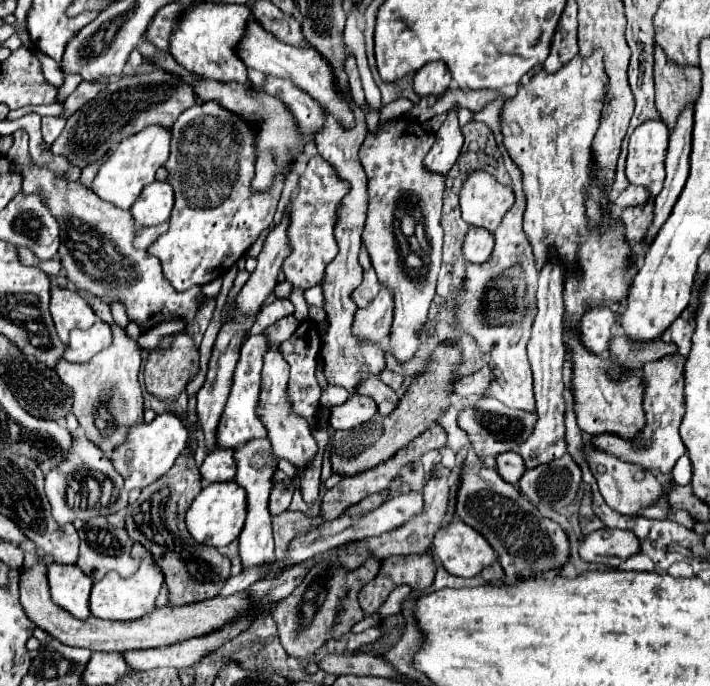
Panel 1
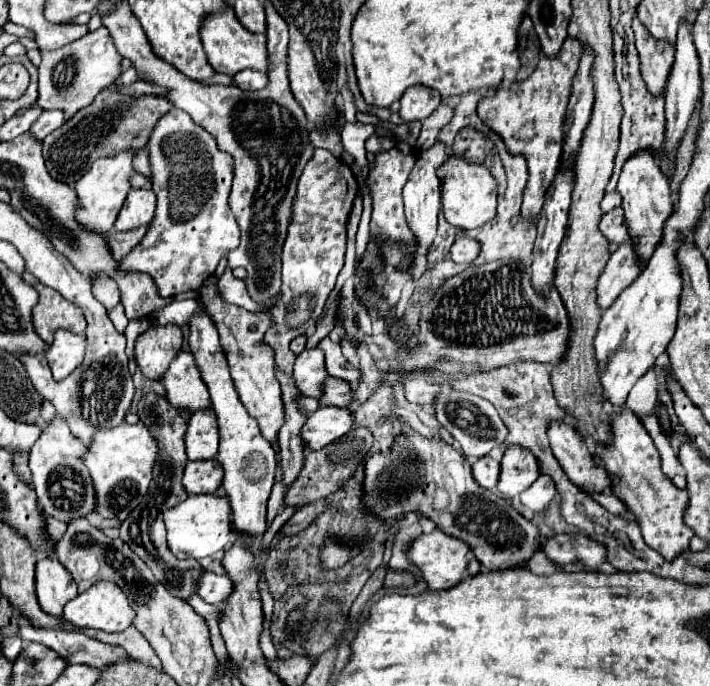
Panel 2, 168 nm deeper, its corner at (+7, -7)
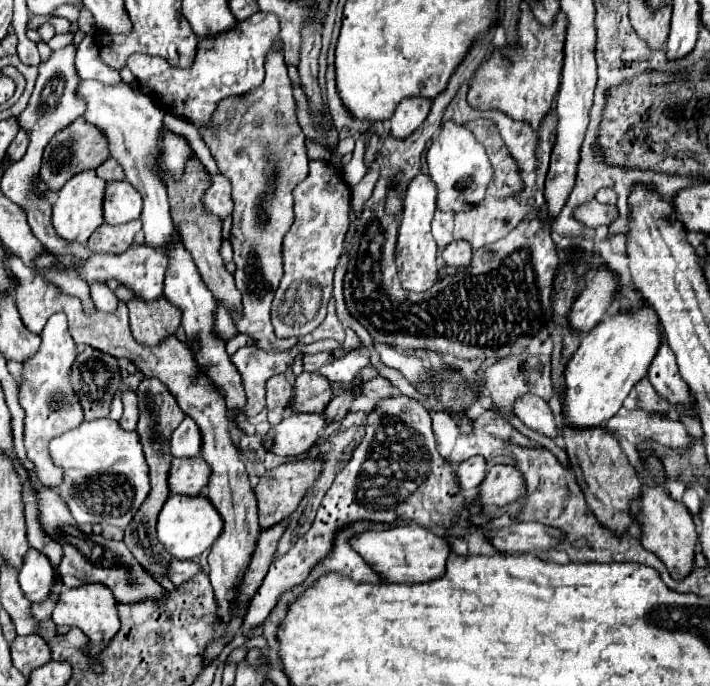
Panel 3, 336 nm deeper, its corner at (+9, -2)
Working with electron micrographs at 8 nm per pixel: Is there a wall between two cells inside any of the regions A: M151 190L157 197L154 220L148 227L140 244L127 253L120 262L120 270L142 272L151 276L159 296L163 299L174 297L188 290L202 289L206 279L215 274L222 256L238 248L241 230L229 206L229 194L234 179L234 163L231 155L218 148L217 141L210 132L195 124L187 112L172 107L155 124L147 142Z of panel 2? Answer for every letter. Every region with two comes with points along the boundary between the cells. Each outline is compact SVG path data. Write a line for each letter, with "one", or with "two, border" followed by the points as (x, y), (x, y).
A: one

